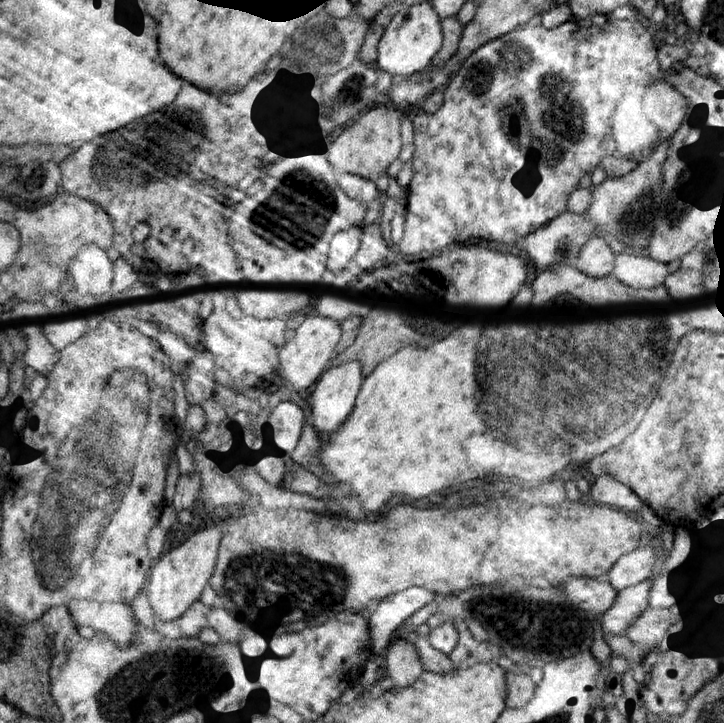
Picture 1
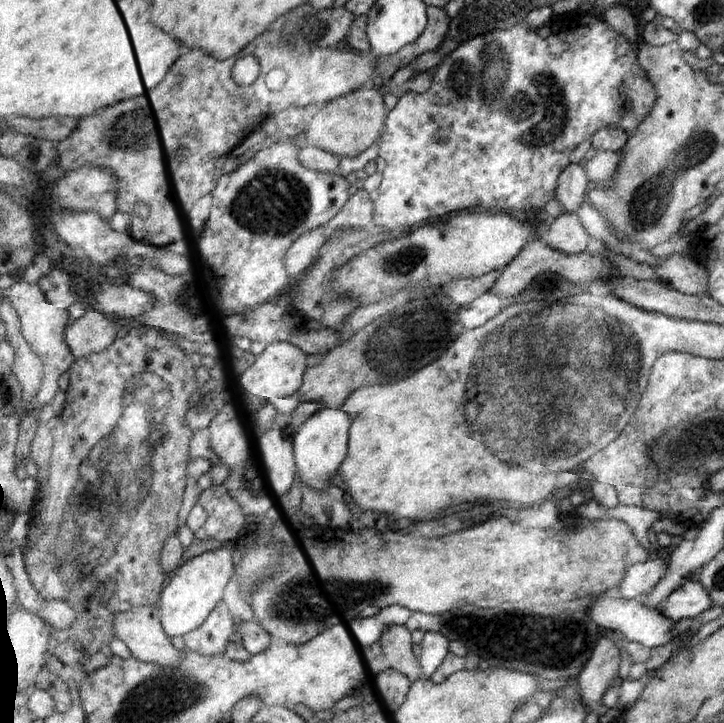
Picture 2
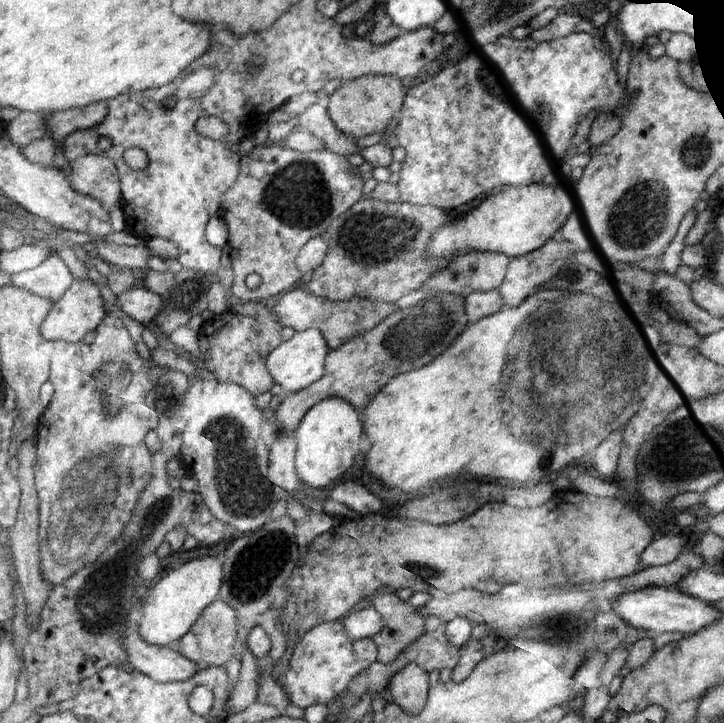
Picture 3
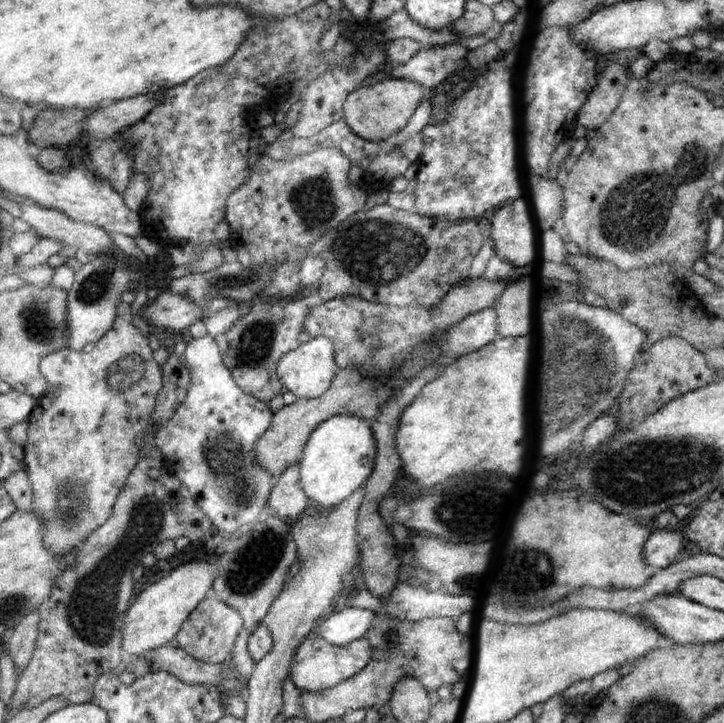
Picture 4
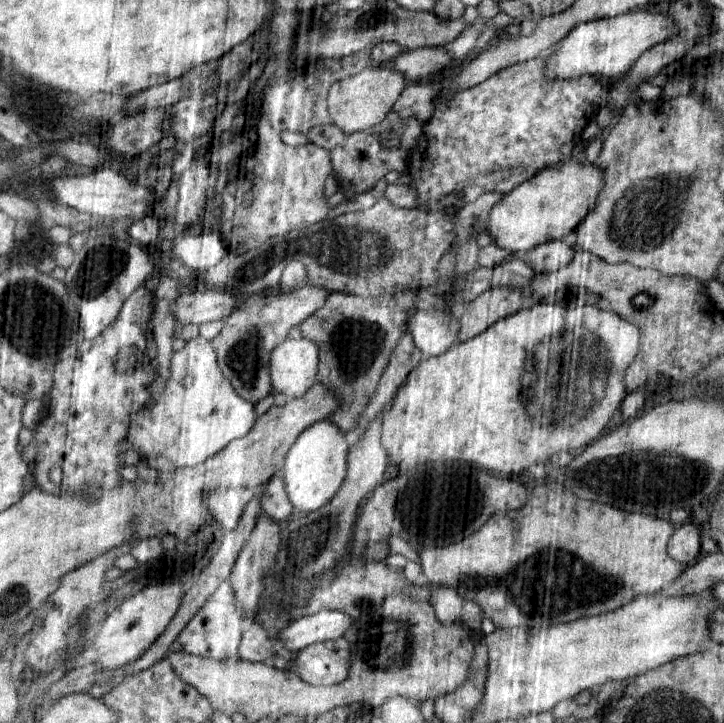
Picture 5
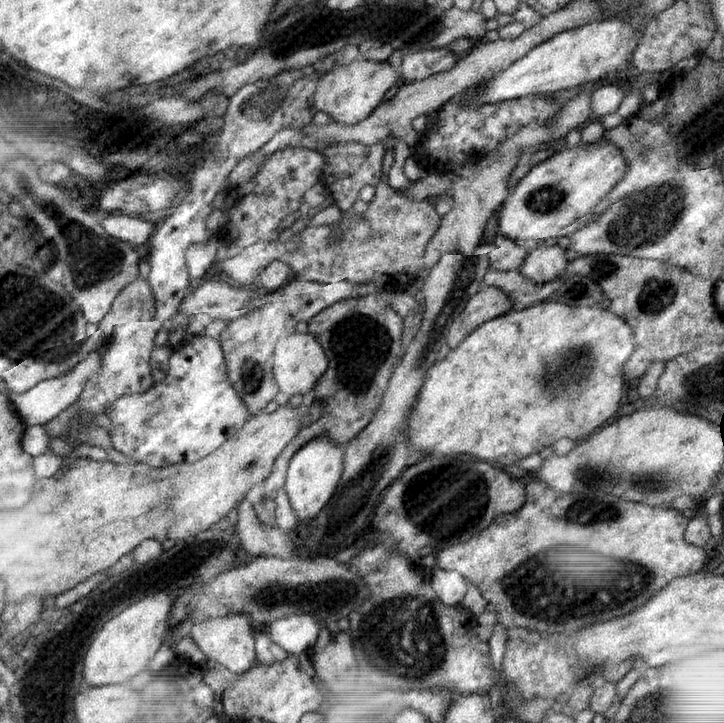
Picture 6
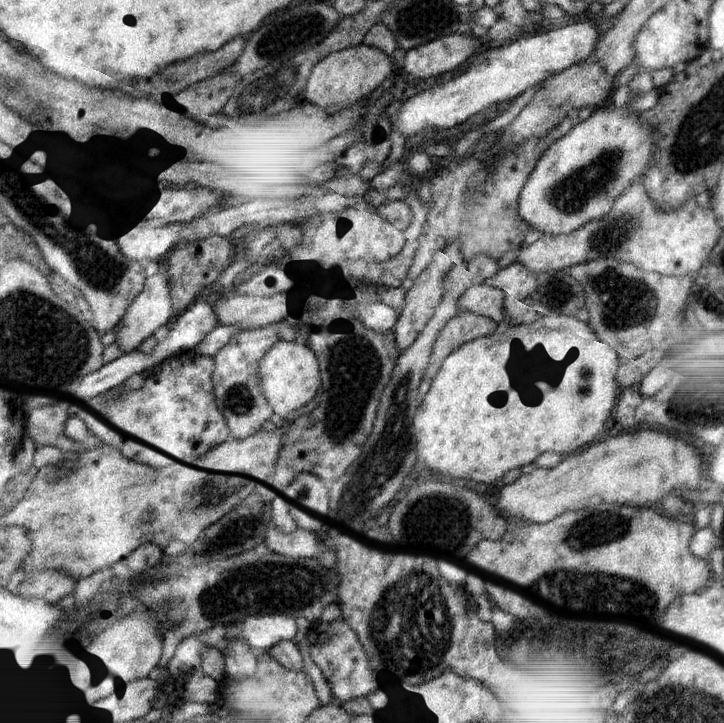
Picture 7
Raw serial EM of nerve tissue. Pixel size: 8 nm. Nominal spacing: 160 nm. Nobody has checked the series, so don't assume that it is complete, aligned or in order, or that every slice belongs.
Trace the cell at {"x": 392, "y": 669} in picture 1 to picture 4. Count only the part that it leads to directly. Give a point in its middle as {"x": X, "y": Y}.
{"x": 410, "y": 703}

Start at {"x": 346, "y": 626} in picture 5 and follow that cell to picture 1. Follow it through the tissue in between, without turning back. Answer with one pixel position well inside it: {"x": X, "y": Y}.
{"x": 392, "y": 614}

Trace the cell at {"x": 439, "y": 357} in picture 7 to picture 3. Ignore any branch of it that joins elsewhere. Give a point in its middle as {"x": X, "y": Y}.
{"x": 524, "y": 273}

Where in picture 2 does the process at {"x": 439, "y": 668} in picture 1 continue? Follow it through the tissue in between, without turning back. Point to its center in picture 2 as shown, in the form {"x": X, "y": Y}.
{"x": 395, "y": 650}

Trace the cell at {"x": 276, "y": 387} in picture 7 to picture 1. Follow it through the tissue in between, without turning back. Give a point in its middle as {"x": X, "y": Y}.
{"x": 304, "y": 358}

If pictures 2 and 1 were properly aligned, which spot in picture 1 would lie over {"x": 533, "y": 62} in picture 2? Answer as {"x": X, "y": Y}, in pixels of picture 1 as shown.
{"x": 548, "y": 70}

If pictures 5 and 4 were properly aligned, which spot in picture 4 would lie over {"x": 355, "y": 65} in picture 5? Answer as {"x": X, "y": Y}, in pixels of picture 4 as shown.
{"x": 372, "y": 67}

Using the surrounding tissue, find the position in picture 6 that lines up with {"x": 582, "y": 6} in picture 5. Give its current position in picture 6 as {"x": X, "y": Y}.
{"x": 574, "y": 8}

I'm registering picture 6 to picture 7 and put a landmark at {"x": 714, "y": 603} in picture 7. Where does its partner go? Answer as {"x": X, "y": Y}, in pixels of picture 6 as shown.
{"x": 719, "y": 581}

